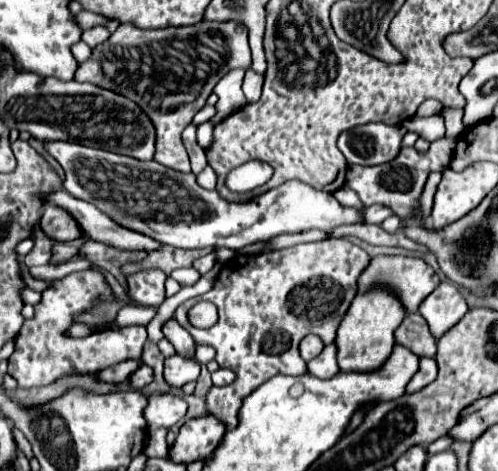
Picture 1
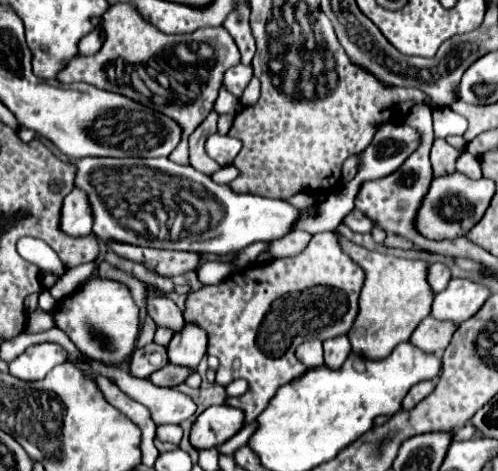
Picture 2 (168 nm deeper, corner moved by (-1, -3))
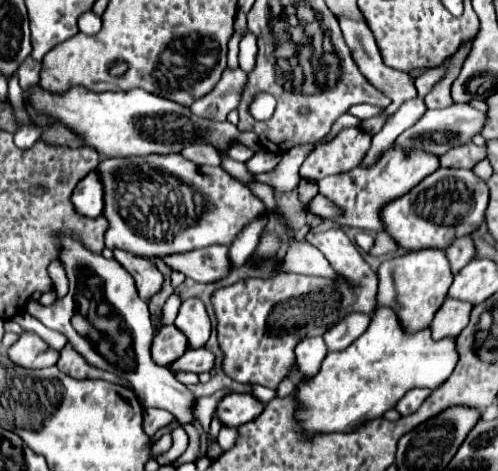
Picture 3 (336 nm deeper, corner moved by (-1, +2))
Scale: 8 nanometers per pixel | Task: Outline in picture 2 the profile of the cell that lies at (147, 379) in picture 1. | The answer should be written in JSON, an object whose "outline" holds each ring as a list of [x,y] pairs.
{"outline":[[[166,365],[160,371],[154,371],[150,375],[150,381],[158,387],[174,387],[178,383],[184,383],[184,379],[190,375],[192,371],[186,367],[174,367],[174,365]]]}

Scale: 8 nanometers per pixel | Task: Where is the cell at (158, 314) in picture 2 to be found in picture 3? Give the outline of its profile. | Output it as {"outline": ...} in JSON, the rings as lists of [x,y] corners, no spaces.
{"outline":[[[114,250],[114,258],[134,276],[140,298],[150,300],[162,288],[162,274],[154,266],[152,260],[146,260],[142,256],[136,256],[136,254],[124,252],[124,250]]]}

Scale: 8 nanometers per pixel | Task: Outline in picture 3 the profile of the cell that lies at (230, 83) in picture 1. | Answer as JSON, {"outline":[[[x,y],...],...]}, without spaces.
{"outline":[[[248,32],[242,42],[240,42],[240,68],[244,72],[250,72],[254,68],[254,62],[256,62],[256,36],[252,32]]]}

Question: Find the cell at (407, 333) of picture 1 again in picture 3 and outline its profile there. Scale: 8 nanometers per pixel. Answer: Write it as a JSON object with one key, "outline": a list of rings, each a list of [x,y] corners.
{"outline":[[[446,298],[446,302],[436,312],[436,316],[430,324],[432,338],[440,340],[440,338],[446,338],[446,336],[458,336],[470,320],[470,310],[472,310],[470,302]]]}

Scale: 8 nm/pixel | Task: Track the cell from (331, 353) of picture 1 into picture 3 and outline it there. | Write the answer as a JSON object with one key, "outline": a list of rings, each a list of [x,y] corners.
{"outline":[[[354,312],[348,314],[344,320],[334,324],[324,334],[324,342],[326,342],[328,350],[336,352],[336,350],[348,348],[358,336],[362,336],[366,332],[368,324],[370,324],[370,316],[368,314],[354,314]]]}

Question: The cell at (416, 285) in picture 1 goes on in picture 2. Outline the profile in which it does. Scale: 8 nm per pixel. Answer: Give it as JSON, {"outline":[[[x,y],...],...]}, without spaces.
{"outline":[[[432,263],[428,267],[428,283],[430,283],[430,287],[432,287],[434,293],[444,291],[446,285],[448,285],[448,281],[450,281],[450,271],[442,263]]]}

